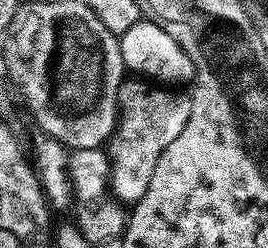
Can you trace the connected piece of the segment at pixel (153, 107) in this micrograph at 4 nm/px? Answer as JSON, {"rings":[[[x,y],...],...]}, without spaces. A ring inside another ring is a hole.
{"rings":[[[135,76],[128,77],[119,86],[119,113],[105,153],[109,159],[109,190],[120,203],[134,204],[145,196],[149,176],[153,176],[161,152],[181,136],[181,128],[189,124],[190,111],[190,93],[182,89],[168,88]]]}

